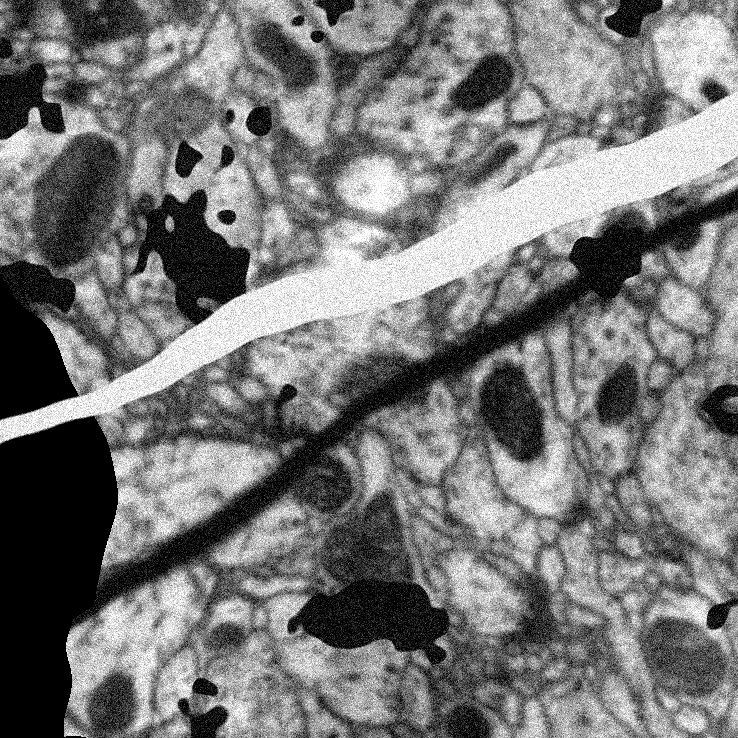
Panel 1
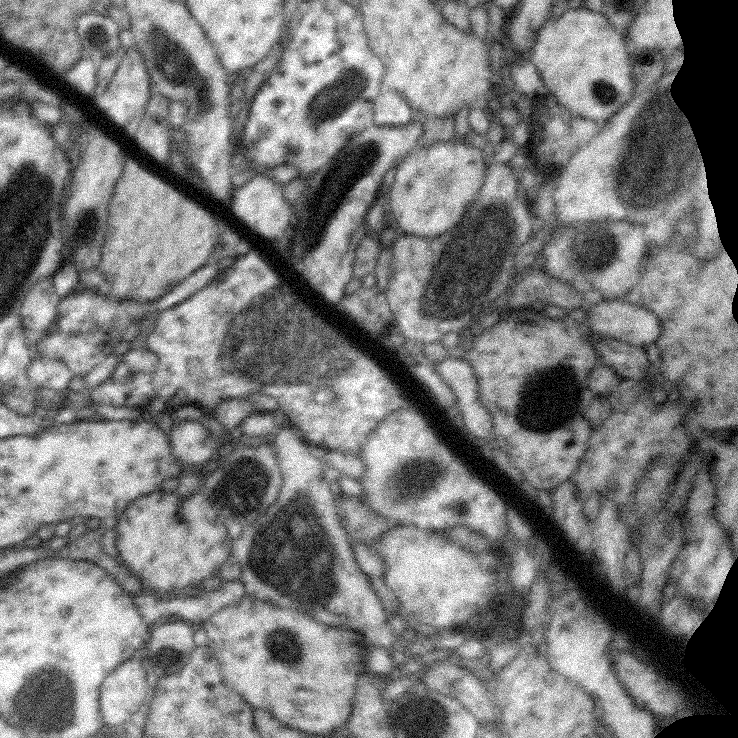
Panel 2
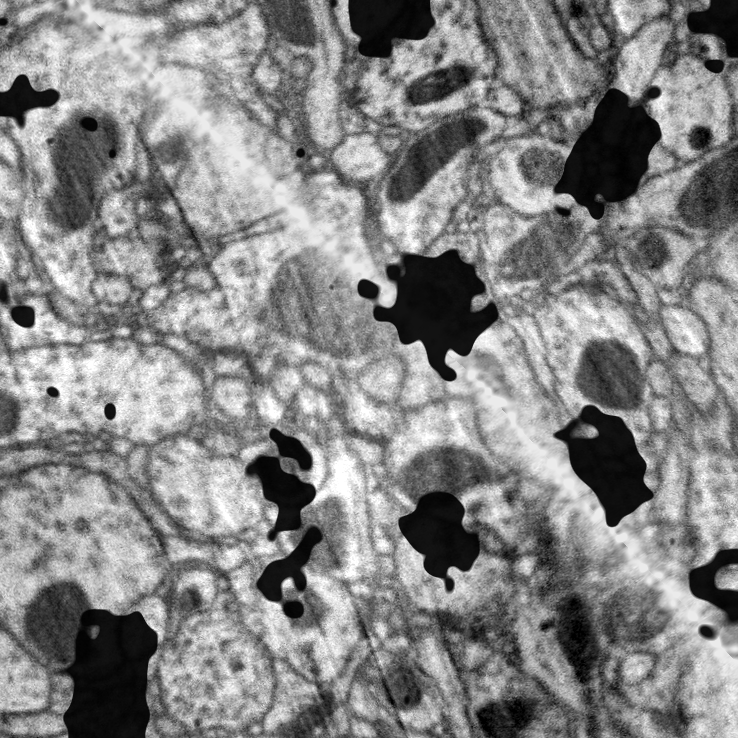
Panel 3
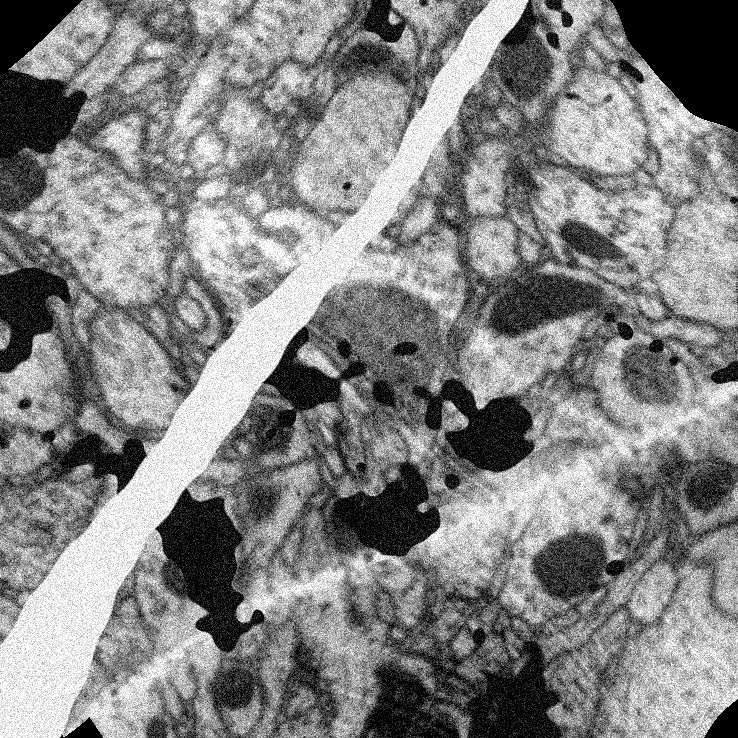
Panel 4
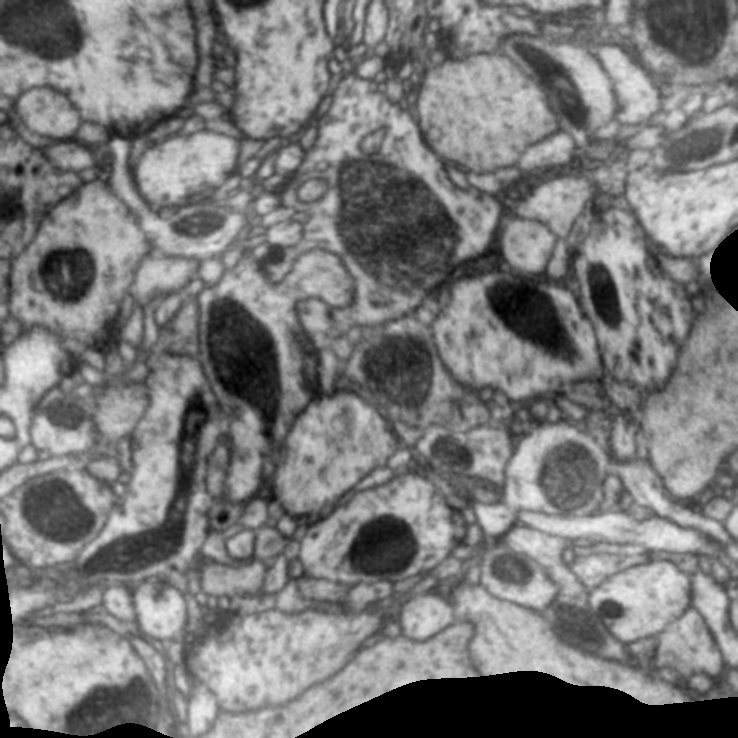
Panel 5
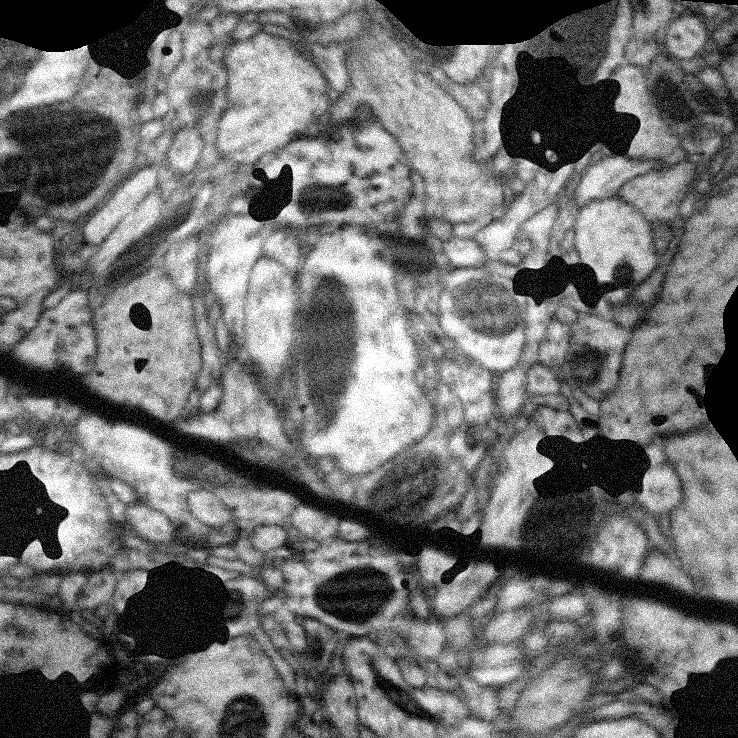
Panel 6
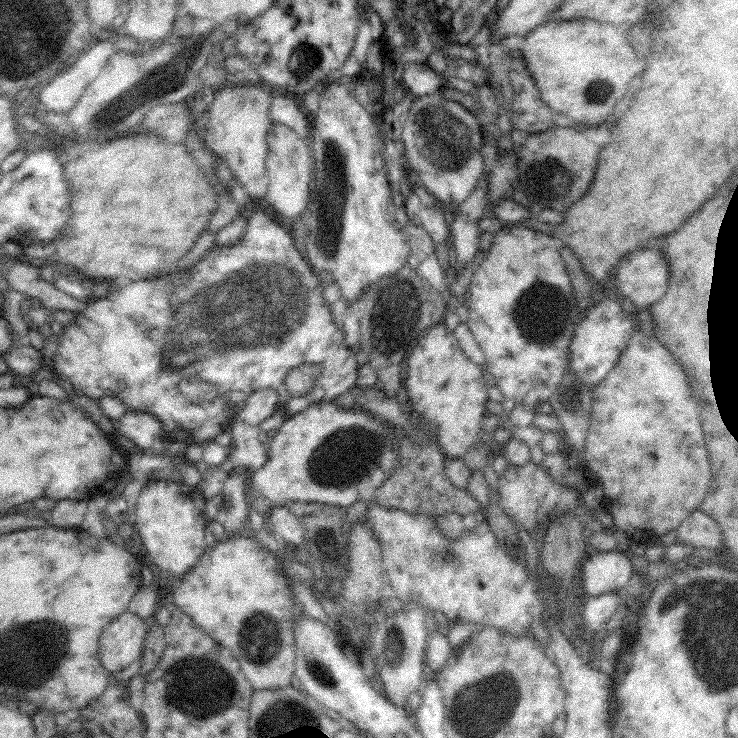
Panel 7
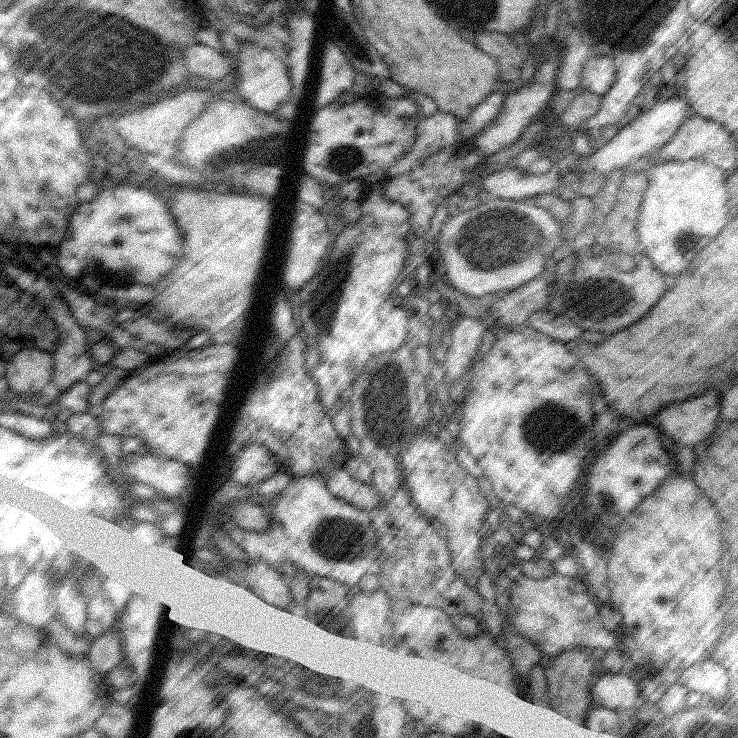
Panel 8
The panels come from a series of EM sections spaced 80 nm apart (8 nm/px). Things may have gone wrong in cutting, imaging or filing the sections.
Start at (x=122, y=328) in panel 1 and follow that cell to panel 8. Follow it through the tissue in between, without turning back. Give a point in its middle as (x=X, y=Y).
(x=29, y=373)

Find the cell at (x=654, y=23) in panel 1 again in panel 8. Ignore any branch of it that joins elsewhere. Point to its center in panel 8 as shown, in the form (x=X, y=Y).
(x=685, y=204)

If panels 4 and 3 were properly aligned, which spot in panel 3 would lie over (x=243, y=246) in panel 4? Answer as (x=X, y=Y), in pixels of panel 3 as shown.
(x=218, y=298)

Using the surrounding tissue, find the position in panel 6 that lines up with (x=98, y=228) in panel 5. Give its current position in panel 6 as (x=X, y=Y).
(x=210, y=686)

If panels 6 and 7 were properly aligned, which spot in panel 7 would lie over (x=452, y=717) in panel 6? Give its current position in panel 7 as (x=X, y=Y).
(x=500, y=553)

